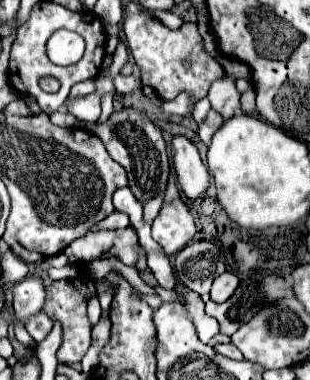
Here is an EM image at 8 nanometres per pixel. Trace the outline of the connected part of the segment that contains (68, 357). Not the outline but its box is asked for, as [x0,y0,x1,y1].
[43,280,91,364]

